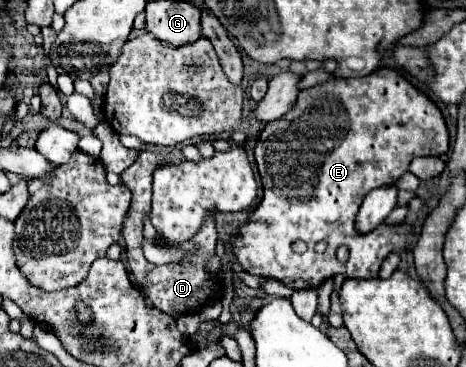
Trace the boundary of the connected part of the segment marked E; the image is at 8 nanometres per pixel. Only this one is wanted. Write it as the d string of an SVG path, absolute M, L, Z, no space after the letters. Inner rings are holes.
M378 68L374 70L372 74L368 76L362 76L362 78L334 78L334 80L328 80L324 84L318 84L318 86L312 86L312 88L306 88L306 90L300 90L298 94L298 100L296 100L296 106L286 112L286 116L274 120L274 122L268 122L264 126L264 130L260 132L258 136L258 142L256 142L256 148L254 148L254 156L256 156L256 164L258 164L258 172L260 172L260 180L262 180L262 188L264 188L264 196L262 196L262 202L256 206L256 210L248 216L248 222L238 230L236 236L230 238L230 246L232 246L232 252L236 254L240 266L248 272L248 274L254 274L254 276L262 276L262 278L274 278L274 280L280 280L284 282L286 286L290 286L292 290L308 290L308 288L318 288L326 278L330 276L336 276L336 274L344 274L344 264L340 264L336 260L336 250L340 246L348 246L350 250L350 274L346 274L348 278L374 278L378 276L378 268L382 264L382 260L392 254L392 252L400 252L404 246L408 246L414 238L414 234L410 232L410 228L406 226L388 226L388 224L380 224L376 230L372 230L370 234L366 236L360 236L356 234L356 228L354 228L354 218L358 214L358 208L364 200L364 196L378 188L378 186L386 186L386 184L396 184L396 180L408 172L408 166L412 162L412 158L416 156L440 156L440 154L446 154L448 148L450 148L450 136L448 136L448 128L446 128L446 122L444 122L444 116L440 112L440 108L426 96L422 94L418 88L414 88L398 70L392 70L392 68ZM296 240L302 240L306 242L306 252L304 254L296 254L292 250L292 244Z

